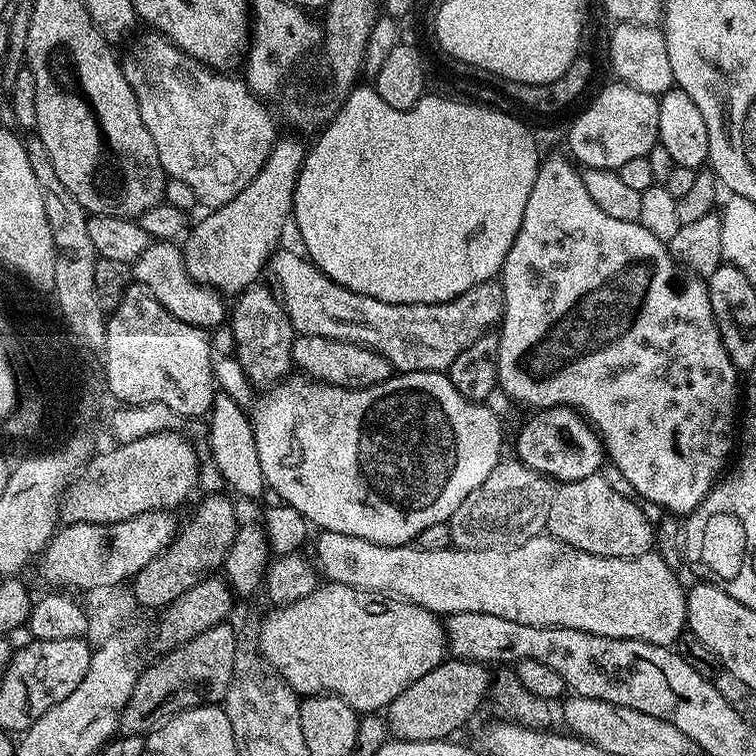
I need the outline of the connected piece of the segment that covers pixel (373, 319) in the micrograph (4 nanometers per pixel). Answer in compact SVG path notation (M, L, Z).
M284 251L272 253L266 272L272 275L271 283L290 318L293 333L361 344L385 356L397 373L447 373L454 358L493 331L504 316L504 286L496 280L482 282L450 302L391 304L351 292L335 284L299 251Z

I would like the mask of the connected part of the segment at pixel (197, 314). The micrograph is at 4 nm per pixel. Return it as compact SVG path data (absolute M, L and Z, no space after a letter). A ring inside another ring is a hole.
M167 240L149 243L148 249L131 265L130 272L135 283L145 284L152 291L153 298L166 310L170 310L170 314L174 314L178 322L213 330L212 328L218 327L223 320L225 323L229 315L229 305L224 305L225 297L221 293L190 278L184 265L183 251L175 243Z

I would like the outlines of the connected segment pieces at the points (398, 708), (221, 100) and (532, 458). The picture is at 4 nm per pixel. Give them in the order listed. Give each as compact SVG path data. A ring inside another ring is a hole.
M445 659L430 674L422 674L418 682L406 686L386 709L388 731L395 739L410 742L447 740L475 714L490 692L490 672L473 660Z
M148 30L141 40L135 40L131 41L133 44L129 46L128 53L122 56L124 77L126 82L130 82L130 90L134 90L142 122L146 122L150 138L154 138L158 162L164 167L165 177L186 182L197 201L205 204L205 209L221 208L230 202L230 198L242 194L242 190L250 186L276 144L276 124L264 109L265 101L255 96L243 79L236 77L235 80L232 77L235 75L225 74L200 63L193 56L187 56L167 36L155 30Z
M542 408L529 416L532 417L516 436L514 456L530 466L530 470L538 470L553 482L569 484L595 476L605 467L606 453L600 435L576 409Z

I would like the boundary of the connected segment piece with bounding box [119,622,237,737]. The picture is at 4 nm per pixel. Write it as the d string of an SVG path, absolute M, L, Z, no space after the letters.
M225 622L210 626L210 630L202 630L190 642L163 653L149 668L147 665L136 679L130 702L122 710L119 731L126 736L145 737L180 712L207 704L219 705L234 674L237 629L230 625Z

